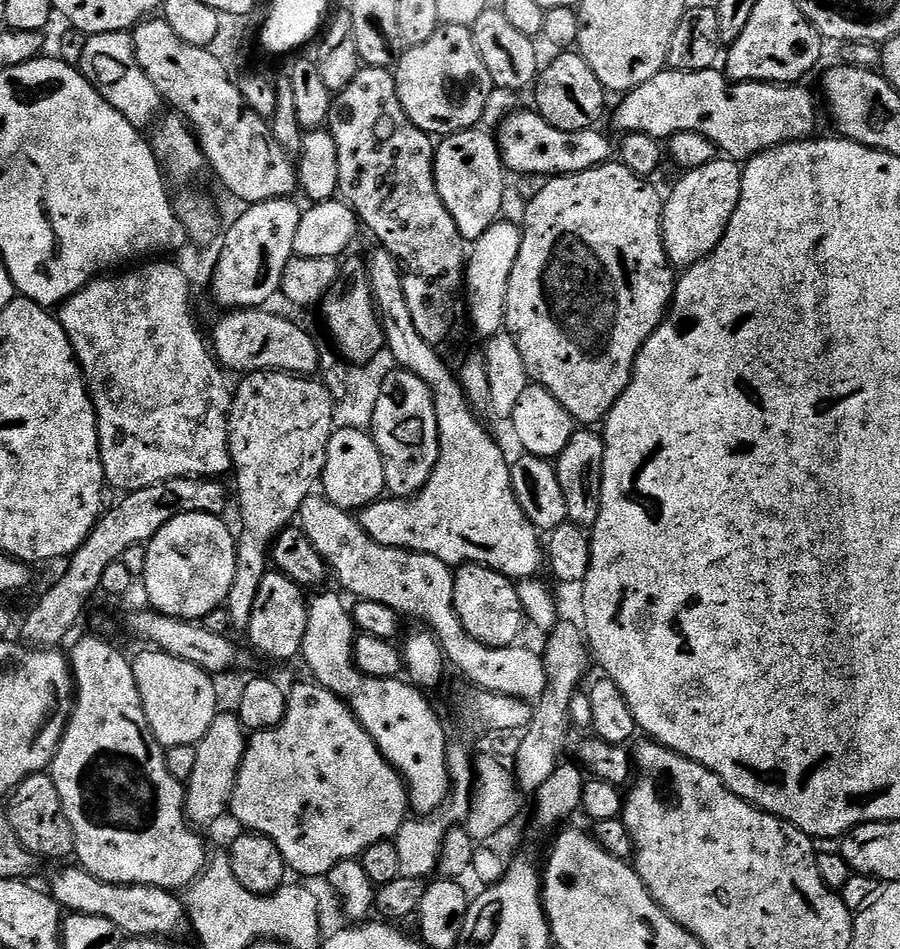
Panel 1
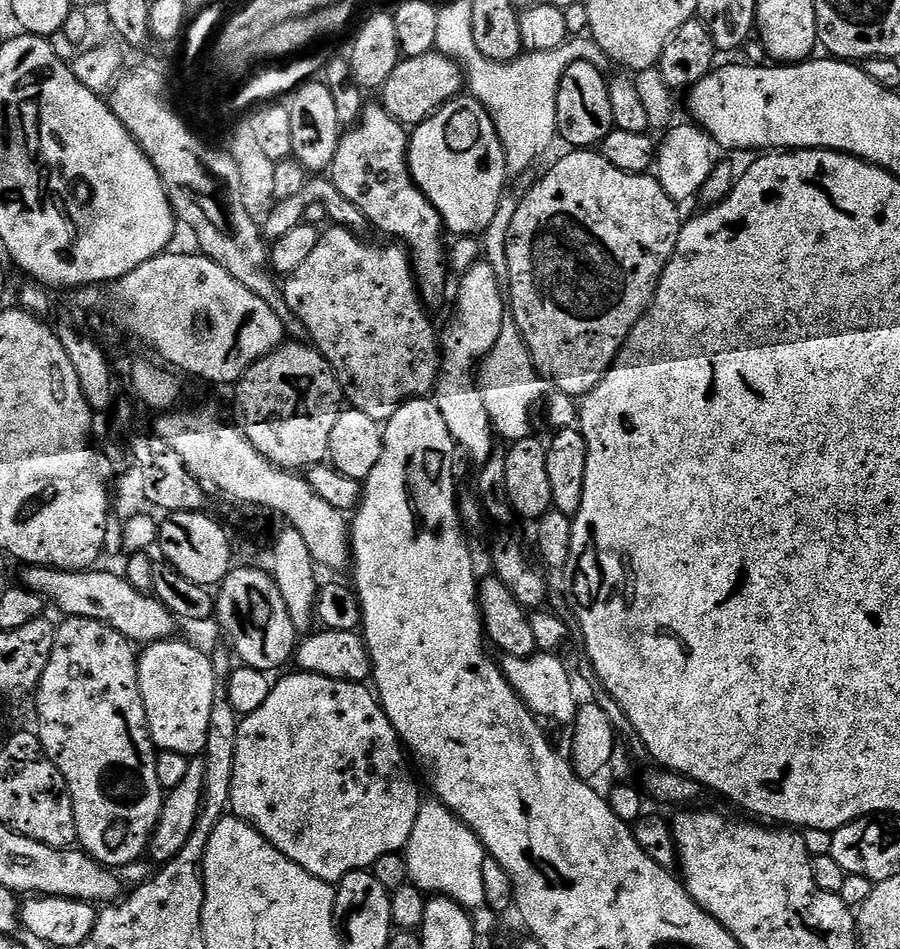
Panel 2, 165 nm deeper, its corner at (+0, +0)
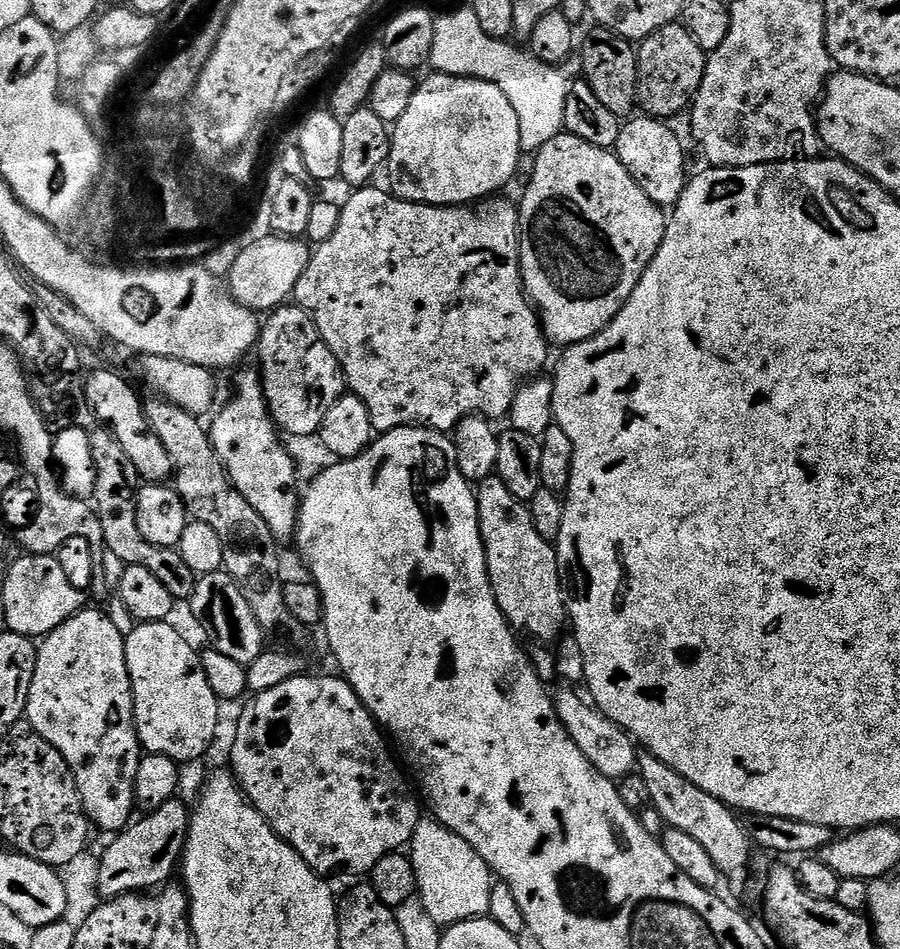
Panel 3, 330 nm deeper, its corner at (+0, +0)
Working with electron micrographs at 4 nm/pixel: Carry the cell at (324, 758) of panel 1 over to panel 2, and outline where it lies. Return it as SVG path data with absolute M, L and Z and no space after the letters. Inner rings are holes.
M297 671L295 675L288 676L285 680L277 679L270 690L270 698L266 698L266 702L262 702L262 706L258 706L254 714L243 717L240 721L238 746L234 750L230 808L247 824L254 825L279 852L290 858L290 862L302 866L307 872L314 874L314 878L335 885L346 874L371 869L372 864L378 862L378 858L382 858L382 854L403 853L407 849L410 830L414 830L414 818L418 818L422 795L420 796L415 782L412 781L412 772L408 769L409 761L406 759L400 737L396 735L390 718L385 714L384 707L381 706L371 687L351 684L348 680L326 678L313 672Z

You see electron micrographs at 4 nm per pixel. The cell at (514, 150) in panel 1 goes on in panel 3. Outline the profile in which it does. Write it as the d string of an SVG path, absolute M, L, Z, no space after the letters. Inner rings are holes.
M647 114L633 115L620 125L618 142L614 149L616 157L626 166L626 170L646 190L648 197L661 206L674 206L684 193L684 185L690 179L688 160L680 140L667 128L665 121Z

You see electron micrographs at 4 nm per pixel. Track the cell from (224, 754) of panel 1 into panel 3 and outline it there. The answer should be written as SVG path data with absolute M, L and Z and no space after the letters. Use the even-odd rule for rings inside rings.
M173 798L158 806L158 810L141 817L140 821L137 819L129 823L113 839L116 841L107 845L104 856L99 859L97 890L101 897L144 894L167 885L173 879L172 871L175 868L177 871L181 863L184 843L188 837L189 805L184 805L180 798Z

